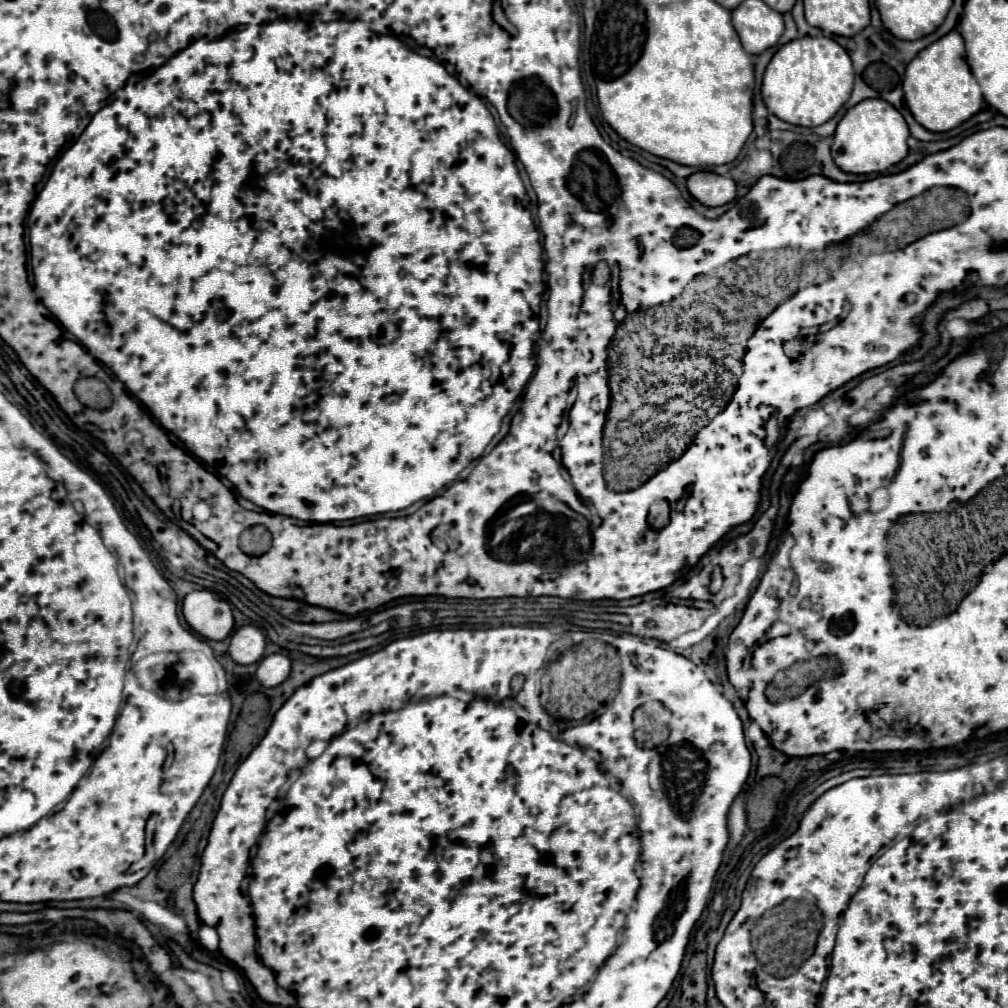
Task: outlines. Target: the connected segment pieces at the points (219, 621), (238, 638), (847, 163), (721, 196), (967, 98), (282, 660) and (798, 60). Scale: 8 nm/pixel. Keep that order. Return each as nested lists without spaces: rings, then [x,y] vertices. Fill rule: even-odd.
[[[194,590],[184,598],[182,614],[186,622],[208,640],[226,640],[234,630],[230,604],[210,590]]]
[[[242,626],[234,632],[228,650],[238,664],[254,664],[264,656],[264,648],[264,634],[256,626]]]
[[[868,98],[852,106],[838,122],[832,136],[832,158],[850,174],[882,174],[908,154],[908,136],[908,124],[892,104],[882,102],[882,98]]]
[[[700,170],[688,176],[688,190],[704,206],[722,206],[734,200],[736,182],[728,176]]]
[[[958,30],[948,32],[934,44],[926,46],[906,66],[902,81],[904,103],[914,118],[932,132],[946,132],[966,122],[982,108],[982,92],[964,58],[964,40]]]
[[[270,654],[266,658],[262,658],[258,670],[256,670],[256,678],[262,682],[262,686],[272,688],[282,684],[288,676],[290,676],[292,664],[290,658],[284,654]]]
[[[802,36],[780,46],[766,66],[762,98],[774,116],[800,126],[820,126],[850,98],[854,70],[848,52],[828,36]]]

